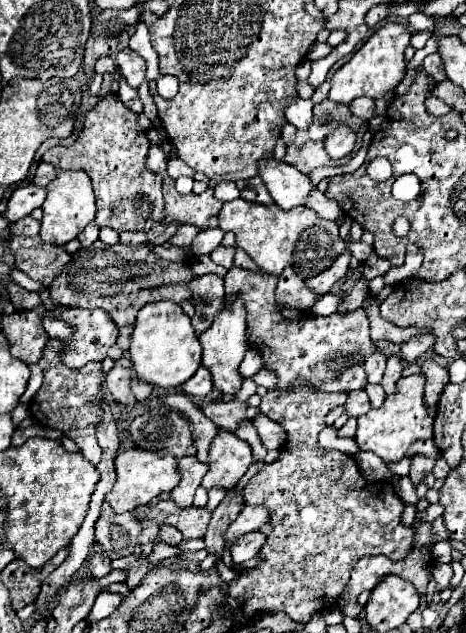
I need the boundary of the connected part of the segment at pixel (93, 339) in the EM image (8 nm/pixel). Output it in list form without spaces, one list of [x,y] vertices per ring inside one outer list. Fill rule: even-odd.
[[[64,307],[62,311],[50,311],[56,319],[62,319],[68,323],[74,333],[68,343],[62,343],[60,349],[60,359],[66,367],[70,369],[80,369],[90,361],[104,361],[108,357],[108,349],[116,343],[118,339],[118,325],[110,319],[110,315],[102,309],[80,309],[80,307]]]

